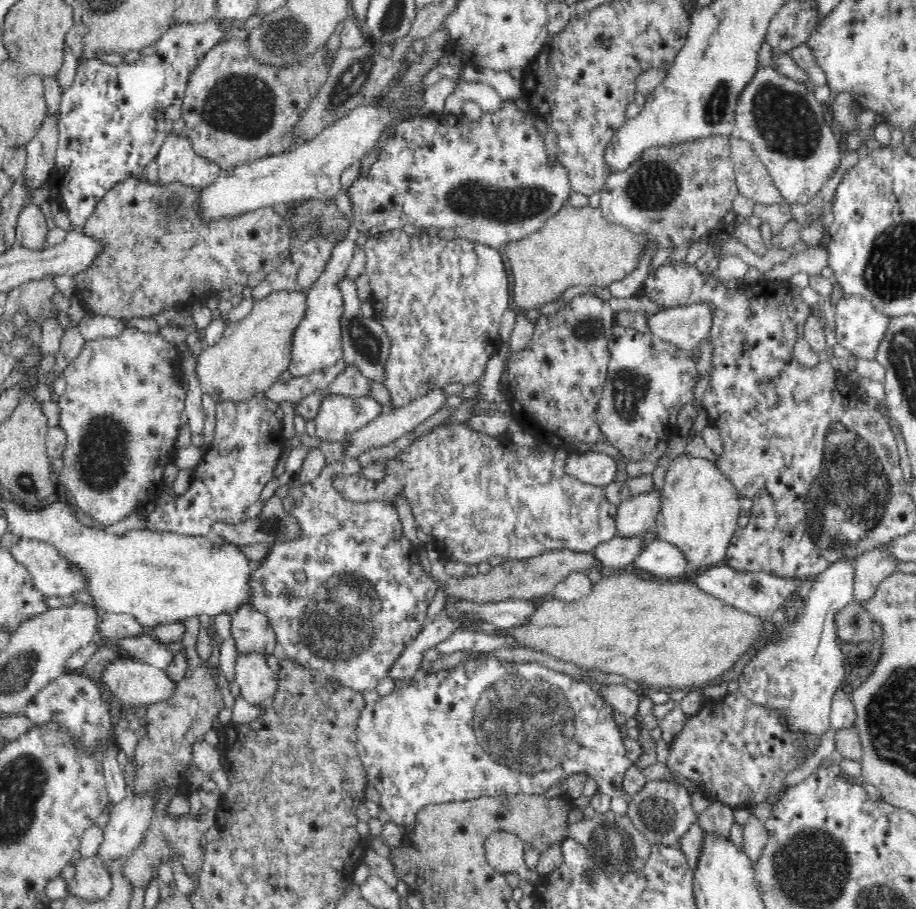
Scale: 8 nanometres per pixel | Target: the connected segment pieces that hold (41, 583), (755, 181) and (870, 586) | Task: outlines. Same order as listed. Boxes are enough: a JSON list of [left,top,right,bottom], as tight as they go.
[[7,540,85,596],[729,134,786,205],[854,542,900,602]]

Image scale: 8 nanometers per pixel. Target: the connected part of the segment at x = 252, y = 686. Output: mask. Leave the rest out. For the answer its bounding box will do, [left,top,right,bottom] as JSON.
[235,652,277,706]

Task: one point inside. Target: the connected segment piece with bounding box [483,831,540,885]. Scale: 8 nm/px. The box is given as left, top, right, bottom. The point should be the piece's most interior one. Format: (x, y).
(504, 850)

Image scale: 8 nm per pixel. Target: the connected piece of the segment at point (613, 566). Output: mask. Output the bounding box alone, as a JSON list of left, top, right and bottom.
[592,536,644,572]

